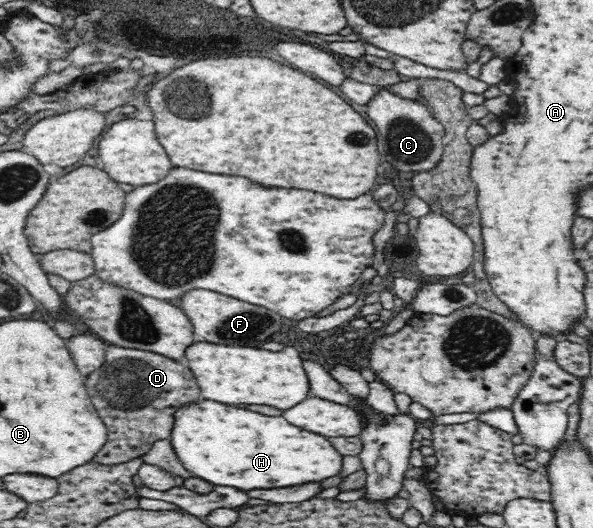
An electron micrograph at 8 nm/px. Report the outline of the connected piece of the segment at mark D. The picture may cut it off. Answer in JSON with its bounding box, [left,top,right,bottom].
[87,344,200,464]

